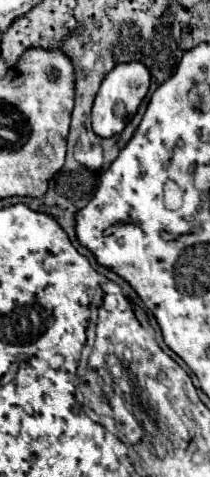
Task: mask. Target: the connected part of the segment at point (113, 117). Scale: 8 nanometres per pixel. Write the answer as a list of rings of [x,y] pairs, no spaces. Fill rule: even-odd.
[[[118,63],[102,81],[94,107],[92,107],[92,129],[100,137],[112,137],[116,133],[122,133],[126,127],[126,121],[138,111],[138,105],[146,97],[150,87],[150,73],[142,63]]]

